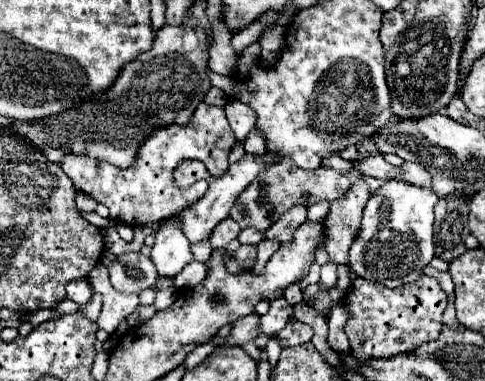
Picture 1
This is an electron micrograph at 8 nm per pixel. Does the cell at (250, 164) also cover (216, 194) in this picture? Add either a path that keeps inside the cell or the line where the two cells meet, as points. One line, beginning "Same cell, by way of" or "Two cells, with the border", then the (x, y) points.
Same cell, by way of (229, 185)

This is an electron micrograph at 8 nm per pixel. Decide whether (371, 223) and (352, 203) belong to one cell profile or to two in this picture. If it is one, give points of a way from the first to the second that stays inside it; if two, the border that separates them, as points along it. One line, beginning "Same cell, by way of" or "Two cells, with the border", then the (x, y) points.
Two cells, with the border (346, 264), (351, 245), (358, 237), (363, 211), (371, 195)

